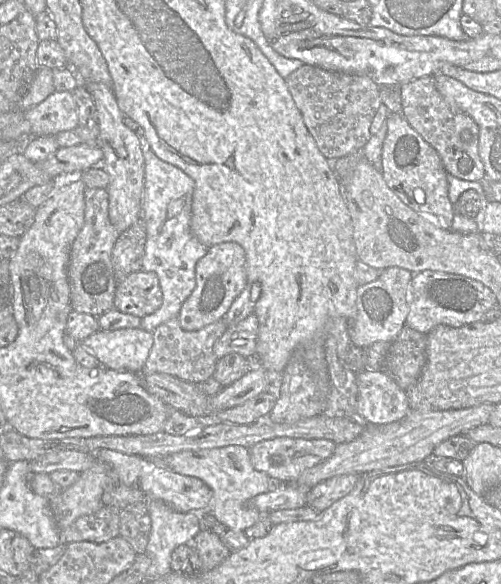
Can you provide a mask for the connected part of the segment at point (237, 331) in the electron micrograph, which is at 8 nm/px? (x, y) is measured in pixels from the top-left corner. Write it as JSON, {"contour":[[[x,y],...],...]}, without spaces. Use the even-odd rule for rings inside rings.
{"contour":[[[252,313],[226,330],[214,345],[214,354],[219,360],[230,353],[238,353],[244,357],[253,358],[255,363],[259,363],[256,356],[258,334],[259,321]]]}

